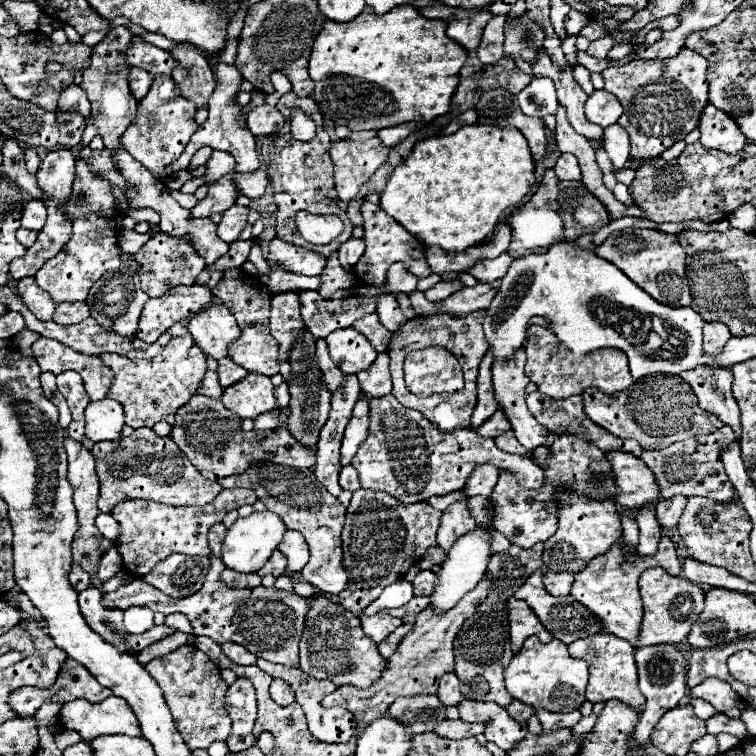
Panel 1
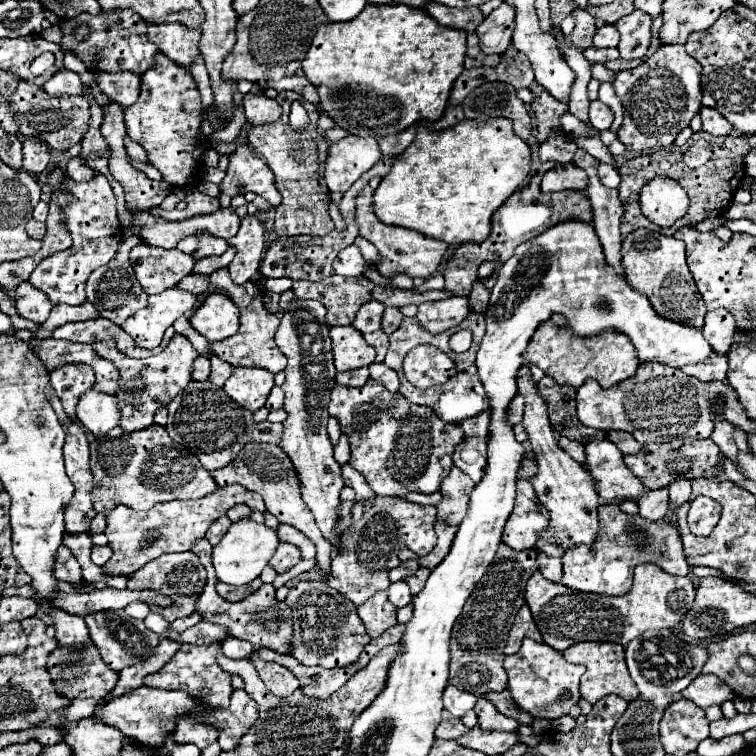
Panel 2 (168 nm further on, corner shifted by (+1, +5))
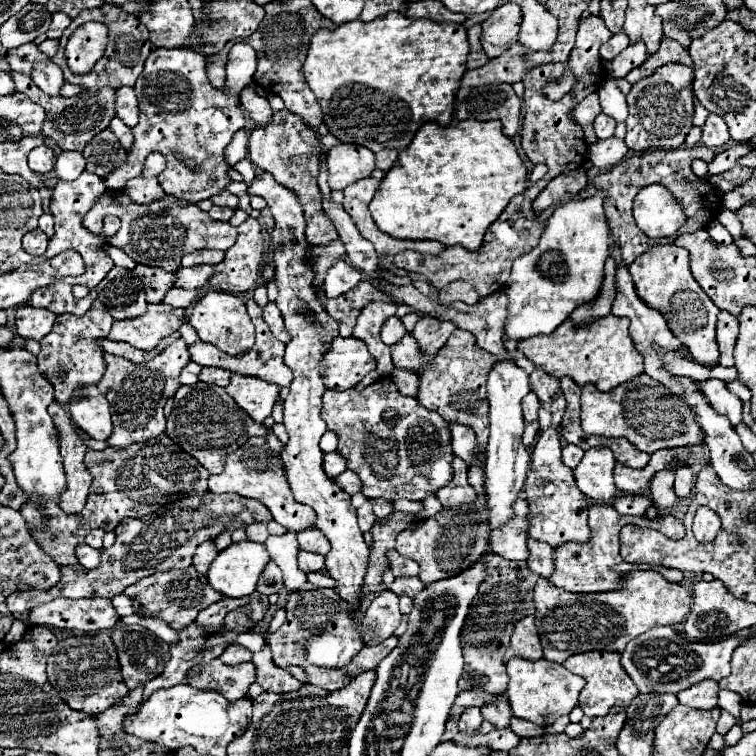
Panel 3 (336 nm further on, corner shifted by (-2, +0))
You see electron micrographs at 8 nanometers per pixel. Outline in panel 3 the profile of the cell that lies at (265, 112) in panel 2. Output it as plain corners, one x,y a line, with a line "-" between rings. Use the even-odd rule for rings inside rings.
245,87
241,91
241,97
239,97
243,109
247,111
247,115
257,123
257,125
267,125
271,121
271,115
273,115
273,109
269,105
269,101
261,95
257,95
253,89

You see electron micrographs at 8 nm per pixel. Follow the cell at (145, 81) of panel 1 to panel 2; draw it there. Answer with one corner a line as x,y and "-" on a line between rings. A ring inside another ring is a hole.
120,72
120,74
96,74
100,90
116,104
128,108
138,100
140,94
140,76
132,72

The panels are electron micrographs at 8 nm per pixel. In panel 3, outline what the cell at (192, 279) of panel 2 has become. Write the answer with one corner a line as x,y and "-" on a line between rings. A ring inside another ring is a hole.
173,287
173,289
165,295
163,303
173,305
173,307
191,309
191,307
197,303
199,297
201,297
201,289
177,289
177,287

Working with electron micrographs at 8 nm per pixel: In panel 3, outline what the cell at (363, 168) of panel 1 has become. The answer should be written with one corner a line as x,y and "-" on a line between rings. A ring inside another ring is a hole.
339,143
327,151
329,187
343,191
351,183
369,177
375,169
375,153
355,143

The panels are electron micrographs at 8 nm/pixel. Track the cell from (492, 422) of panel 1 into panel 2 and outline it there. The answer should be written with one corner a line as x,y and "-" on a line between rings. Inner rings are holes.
518,394
518,396
512,400
510,408
508,408
508,422
510,422
510,424
522,422
522,414
524,414
524,396

